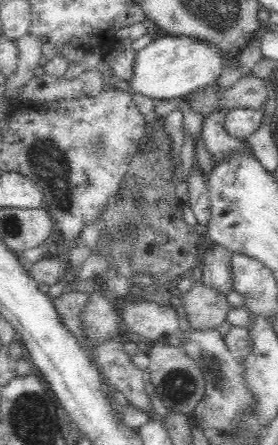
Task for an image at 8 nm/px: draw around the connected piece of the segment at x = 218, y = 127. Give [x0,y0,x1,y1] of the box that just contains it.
[201,107,252,161]

